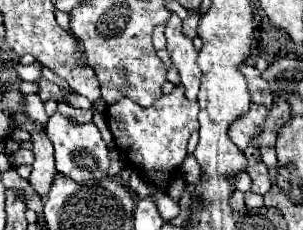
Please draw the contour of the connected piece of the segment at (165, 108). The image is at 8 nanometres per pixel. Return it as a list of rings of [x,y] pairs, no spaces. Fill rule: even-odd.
[[[174,87],[170,95],[164,95],[160,97],[152,107],[140,107],[136,103],[122,103],[122,99],[114,105],[108,107],[106,111],[106,121],[110,125],[110,131],[114,135],[114,141],[116,141],[116,147],[120,153],[124,153],[124,157],[136,165],[140,171],[144,173],[158,173],[158,187],[160,185],[168,185],[172,175],[178,173],[178,167],[182,165],[184,157],[186,157],[186,147],[188,147],[188,139],[192,135],[192,131],[198,129],[198,103],[190,103],[186,97],[184,97],[184,91],[182,87]]]

